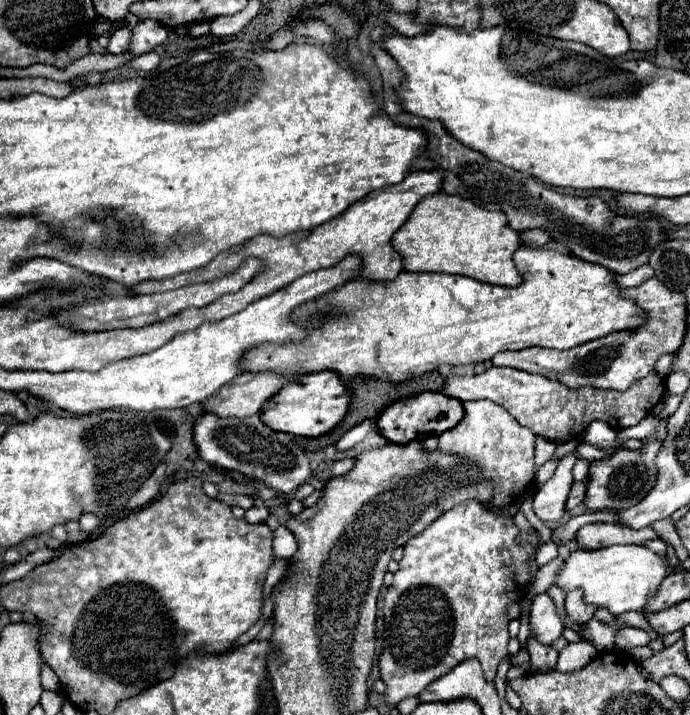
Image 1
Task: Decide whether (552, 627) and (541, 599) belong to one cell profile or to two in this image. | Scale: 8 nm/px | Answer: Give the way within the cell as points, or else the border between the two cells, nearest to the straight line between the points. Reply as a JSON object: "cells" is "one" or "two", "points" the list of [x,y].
{"cells":"one","points":[[549,612]]}

